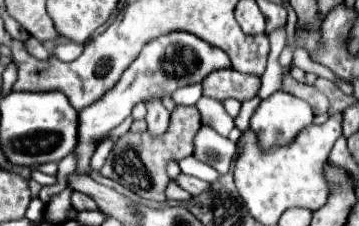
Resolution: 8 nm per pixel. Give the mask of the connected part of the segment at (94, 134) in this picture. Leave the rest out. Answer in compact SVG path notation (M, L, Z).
M173 31L165 33L153 41L149 41L139 57L127 67L127 71L121 75L117 85L109 89L99 101L79 111L79 127L77 127L77 145L73 149L77 157L75 173L87 175L89 173L89 161L97 149L97 143L115 129L121 121L125 121L131 115L131 109L139 101L147 101L149 97L161 99L163 95L171 95L177 87L189 85L189 83L201 83L203 77L207 77L213 69L231 67L229 57L219 49L209 45L207 41L199 39L193 33L187 31Z

